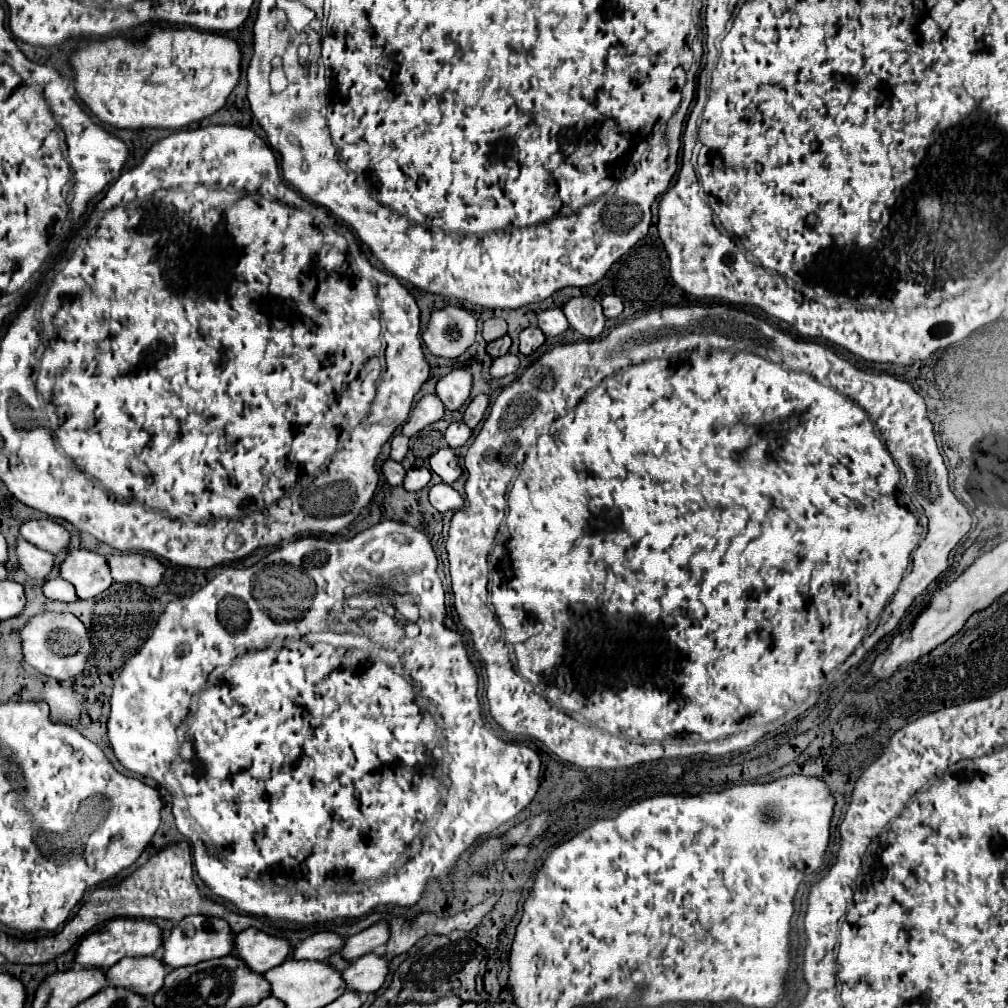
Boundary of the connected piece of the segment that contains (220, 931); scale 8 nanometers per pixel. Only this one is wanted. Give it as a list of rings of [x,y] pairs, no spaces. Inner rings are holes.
[[[202,914],[186,916],[178,924],[174,924],[168,938],[164,936],[160,960],[168,970],[176,970],[176,968],[192,966],[192,964],[198,964],[204,960],[228,956],[228,952],[232,952],[232,942],[234,942],[234,936],[230,932],[230,926],[224,924],[222,918],[210,918],[210,916],[202,916]]]

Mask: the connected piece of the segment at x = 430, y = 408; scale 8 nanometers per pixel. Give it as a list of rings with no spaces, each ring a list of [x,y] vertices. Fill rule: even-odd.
[[[428,394],[428,396],[422,396],[414,410],[410,412],[408,416],[408,422],[402,426],[402,434],[404,436],[414,436],[416,432],[420,432],[424,426],[440,420],[444,416],[444,406],[440,402],[440,398],[436,394]]]

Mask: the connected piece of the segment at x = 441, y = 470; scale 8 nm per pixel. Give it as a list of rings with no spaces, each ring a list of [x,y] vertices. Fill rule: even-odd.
[[[446,448],[446,450],[438,450],[436,454],[430,456],[430,468],[432,472],[436,472],[446,484],[452,484],[460,474],[462,474],[462,468],[458,464],[458,458],[456,454]]]

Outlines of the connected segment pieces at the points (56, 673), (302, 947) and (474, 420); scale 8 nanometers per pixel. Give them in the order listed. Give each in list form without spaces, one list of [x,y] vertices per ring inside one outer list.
[[[70,612],[36,614],[20,628],[20,640],[26,664],[36,668],[40,674],[56,680],[70,680],[84,672],[90,654],[90,636],[84,624],[74,614]]]
[[[314,932],[312,936],[304,938],[300,944],[296,944],[290,952],[292,960],[316,960],[322,962],[328,956],[336,954],[344,944],[344,938],[334,932]]]
[[[480,394],[480,396],[476,396],[476,398],[468,404],[468,408],[464,410],[464,422],[466,422],[470,428],[476,428],[476,426],[480,424],[480,420],[482,420],[484,414],[486,414],[488,402],[490,402],[488,396]]]

